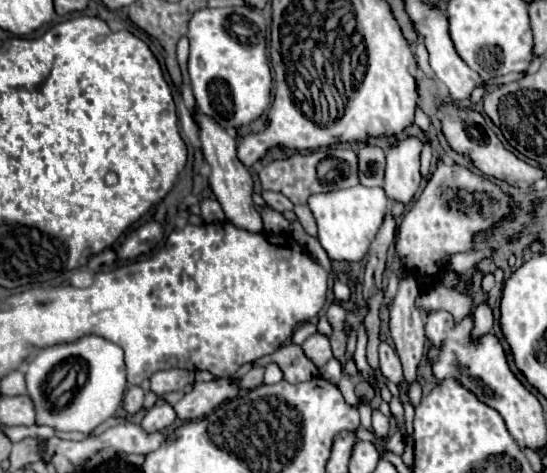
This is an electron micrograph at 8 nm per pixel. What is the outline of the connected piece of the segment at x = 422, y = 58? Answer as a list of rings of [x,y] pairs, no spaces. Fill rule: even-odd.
[[[418,36],[417,46],[416,46],[416,56],[417,56],[417,65],[421,71],[424,71],[425,75],[428,78],[433,78],[434,74],[429,65],[429,54],[425,48],[423,38]]]

